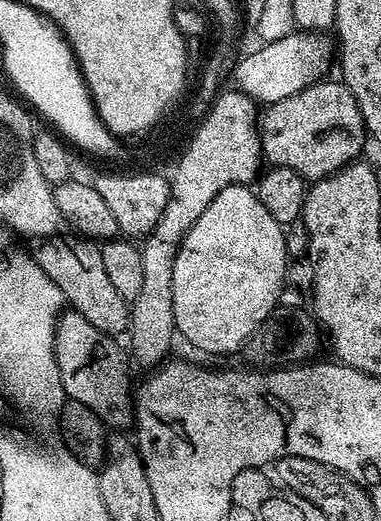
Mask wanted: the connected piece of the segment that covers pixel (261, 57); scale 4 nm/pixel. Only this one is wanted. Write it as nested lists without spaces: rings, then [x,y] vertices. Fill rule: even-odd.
[[[294,32],[283,36],[283,40],[275,40],[274,42],[266,42],[258,45],[258,50],[253,50],[249,55],[247,53],[241,56],[237,65],[232,70],[232,81],[235,83],[236,89],[242,94],[248,94],[254,102],[258,104],[268,104],[270,102],[278,102],[279,100],[287,100],[287,96],[295,96],[295,92],[299,92],[303,88],[312,86],[314,82],[320,82],[326,77],[325,74],[329,70],[329,65],[335,62],[335,46],[332,41],[325,39],[326,35],[321,32]]]

